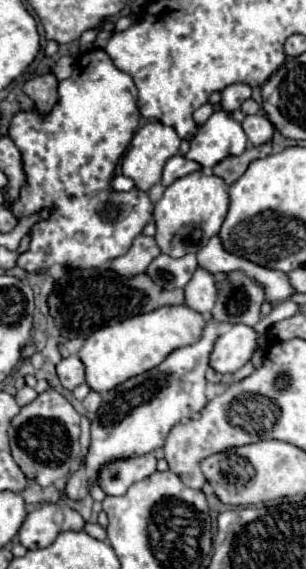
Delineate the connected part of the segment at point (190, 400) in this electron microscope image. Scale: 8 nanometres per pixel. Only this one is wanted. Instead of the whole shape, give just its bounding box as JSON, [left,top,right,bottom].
[65,318,219,498]

